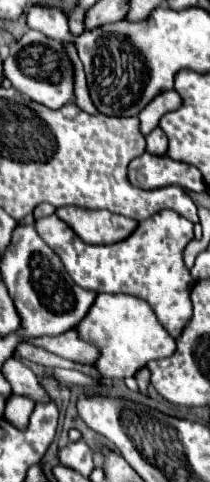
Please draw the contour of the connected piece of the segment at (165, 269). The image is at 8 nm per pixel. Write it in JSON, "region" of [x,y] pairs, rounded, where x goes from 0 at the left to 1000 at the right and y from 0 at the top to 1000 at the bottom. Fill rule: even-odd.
{"region":[[[771,436],[762,444],[667,461],[600,498],[524,510],[438,510],[390,502],[352,477],[333,477],[333,469],[314,469],[257,444],[171,456],[162,469],[200,498],[267,519],[314,564],[381,598],[448,602],[457,610],[581,606],[695,622],[790,689],[848,705],[848,693],[867,693],[914,651],[905,602],[924,593],[924,577],[876,548],[876,515],[924,494],[905,456],[829,436]]]}

